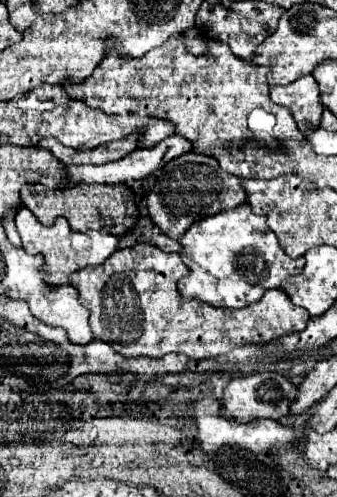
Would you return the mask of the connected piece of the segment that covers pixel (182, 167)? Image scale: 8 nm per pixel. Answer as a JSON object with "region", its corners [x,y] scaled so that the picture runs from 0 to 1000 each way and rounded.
{"region":[[[555,308],[496,328],[460,352],[460,376],[436,396],[436,416],[454,449],[507,481],[531,481],[579,445],[691,421],[727,408],[715,360],[656,344],[644,320],[591,308]]]}

